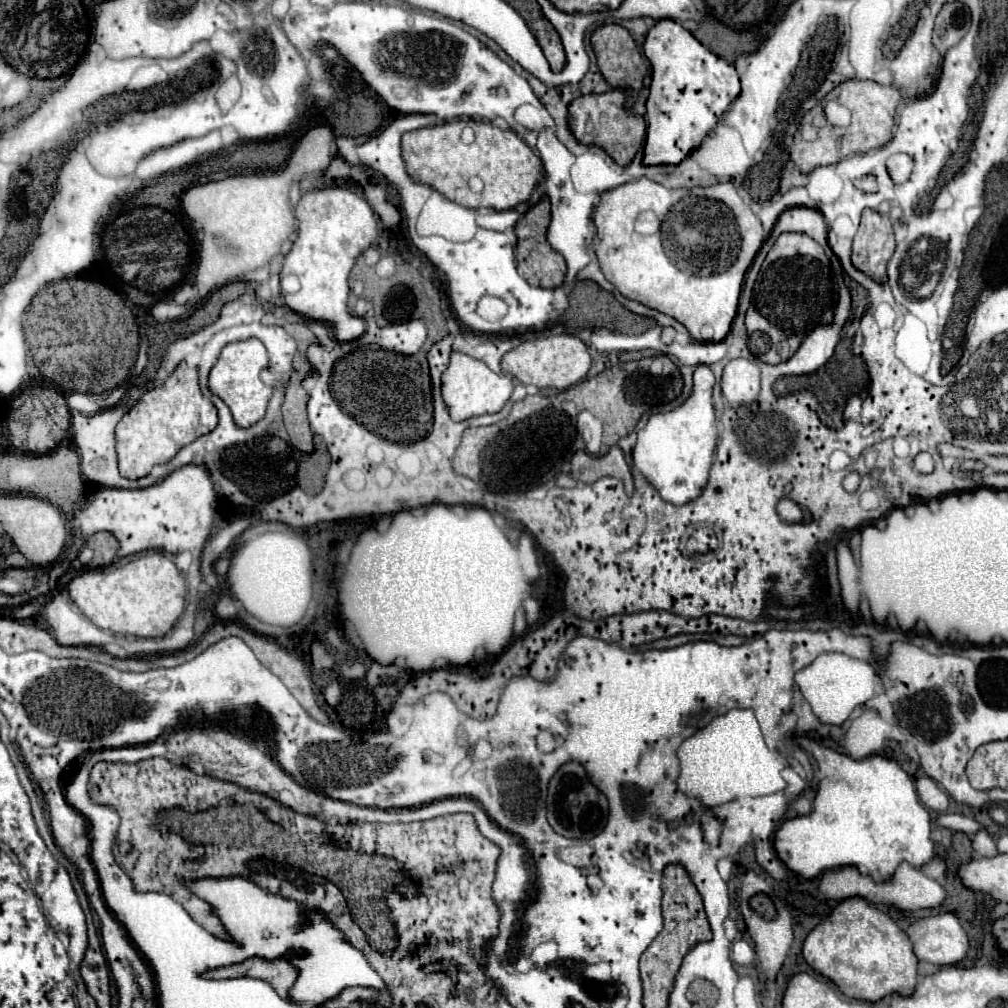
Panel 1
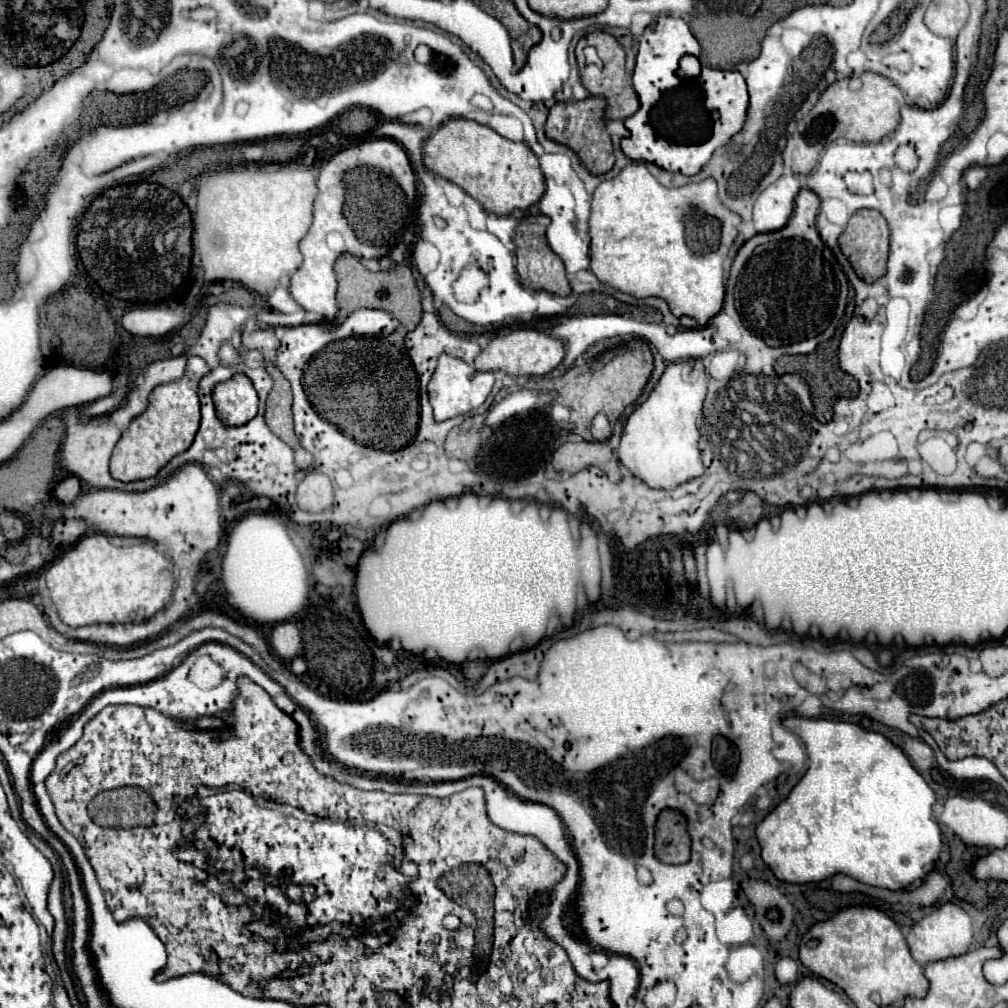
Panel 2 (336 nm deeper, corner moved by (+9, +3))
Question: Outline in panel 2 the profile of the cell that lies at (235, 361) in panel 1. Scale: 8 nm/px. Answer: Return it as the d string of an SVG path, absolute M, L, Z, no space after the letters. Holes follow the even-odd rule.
M236 374L214 388L214 404L222 422L240 426L256 416L258 394L244 374Z

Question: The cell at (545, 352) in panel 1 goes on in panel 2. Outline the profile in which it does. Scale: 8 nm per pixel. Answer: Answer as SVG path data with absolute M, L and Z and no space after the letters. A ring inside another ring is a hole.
M531 328L511 330L506 336L496 336L476 356L474 368L484 372L508 372L514 376L544 376L552 372L564 358L564 344L558 338Z

